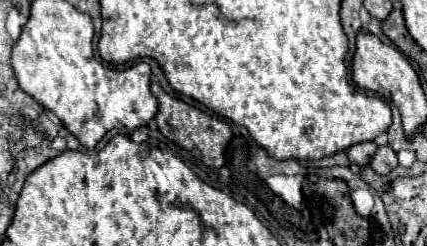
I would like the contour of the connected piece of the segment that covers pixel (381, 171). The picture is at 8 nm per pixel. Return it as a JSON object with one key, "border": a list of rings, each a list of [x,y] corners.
{"border":[[[384,145],[384,147],[378,147],[370,167],[378,173],[378,175],[388,175],[392,169],[398,167],[398,159],[396,159],[396,153],[392,147]]]}

